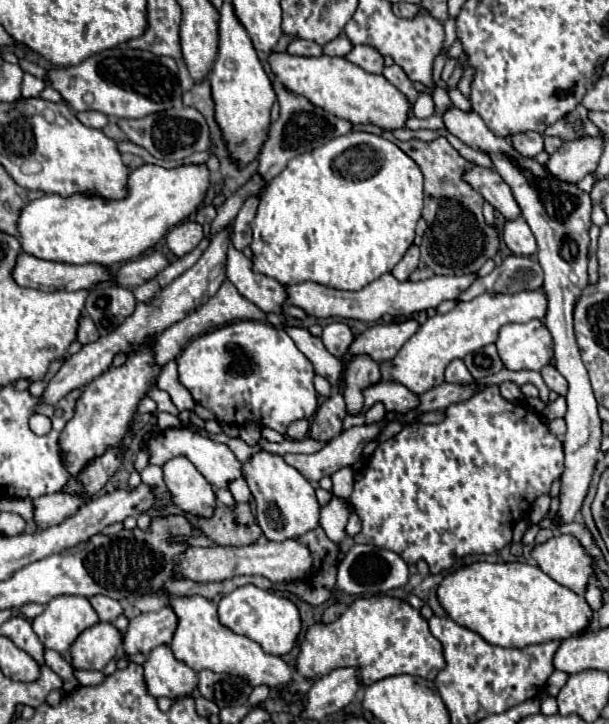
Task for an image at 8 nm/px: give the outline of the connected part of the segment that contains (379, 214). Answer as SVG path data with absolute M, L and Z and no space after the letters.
M362 131L336 137L306 155L294 157L264 191L252 223L254 271L262 271L282 285L314 281L332 289L358 291L392 271L412 245L416 223L422 217L422 197L418 165L392 141Z

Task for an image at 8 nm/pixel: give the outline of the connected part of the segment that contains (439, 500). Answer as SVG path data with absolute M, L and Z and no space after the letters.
M490 385L490 387L486 387L486 391L480 391L472 399L450 405L446 409L446 419L442 423L436 423L436 425L422 425L422 423L408 425L398 435L394 435L392 439L378 445L378 449L368 459L362 477L354 483L354 491L350 495L350 505L362 521L360 533L354 535L352 539L354 539L354 543L364 543L364 545L390 549L390 551L398 553L406 563L416 563L418 559L424 559L430 567L430 573L440 573L440 571L450 569L458 559L462 559L466 555L490 555L490 553L496 553L502 547L506 547L512 541L512 527L530 513L532 503L540 495L550 491L554 479L560 477L562 469L564 469L562 443L548 431L548 425L544 423L544 419L534 409L530 409L526 403L506 401L500 395L498 385Z

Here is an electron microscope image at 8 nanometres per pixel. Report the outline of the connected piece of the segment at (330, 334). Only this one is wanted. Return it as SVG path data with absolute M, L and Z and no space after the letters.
M332 321L332 323L328 323L328 325L324 327L324 333L322 333L320 339L322 339L324 347L326 347L332 355L340 357L340 355L344 355L344 353L348 351L350 343L354 341L354 335L352 335L352 331L350 331L350 327L348 327L346 323L342 323L342 321Z

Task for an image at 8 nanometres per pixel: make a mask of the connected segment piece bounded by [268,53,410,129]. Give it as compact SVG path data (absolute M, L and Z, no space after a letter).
M270 53L268 57L270 69L280 85L284 85L290 93L306 97L316 107L352 121L354 125L360 123L374 123L384 129L398 129L404 127L408 117L408 99L384 79L384 75L366 75L354 63L346 63L344 57L296 57L290 53Z

